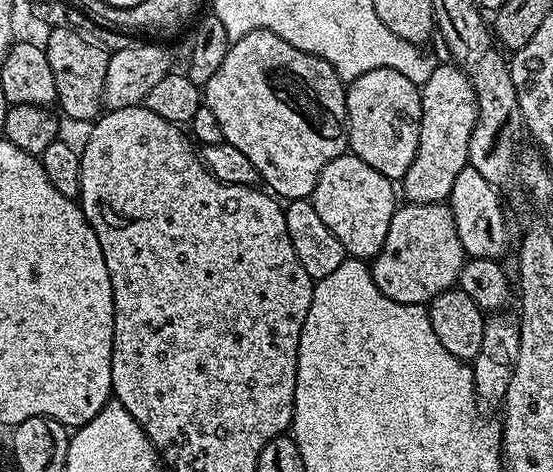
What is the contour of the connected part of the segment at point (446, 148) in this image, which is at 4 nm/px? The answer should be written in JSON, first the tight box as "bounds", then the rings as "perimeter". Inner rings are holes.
{"bounds":[402,63,476,205],"perimeter":[[[440,63],[422,86],[420,102],[422,123],[418,151],[414,155],[414,163],[410,163],[410,171],[406,171],[402,178],[402,197],[413,205],[439,205],[447,202],[454,179],[458,179],[458,171],[469,165],[470,135],[476,122],[476,96],[470,79],[461,69],[451,63]]]}

